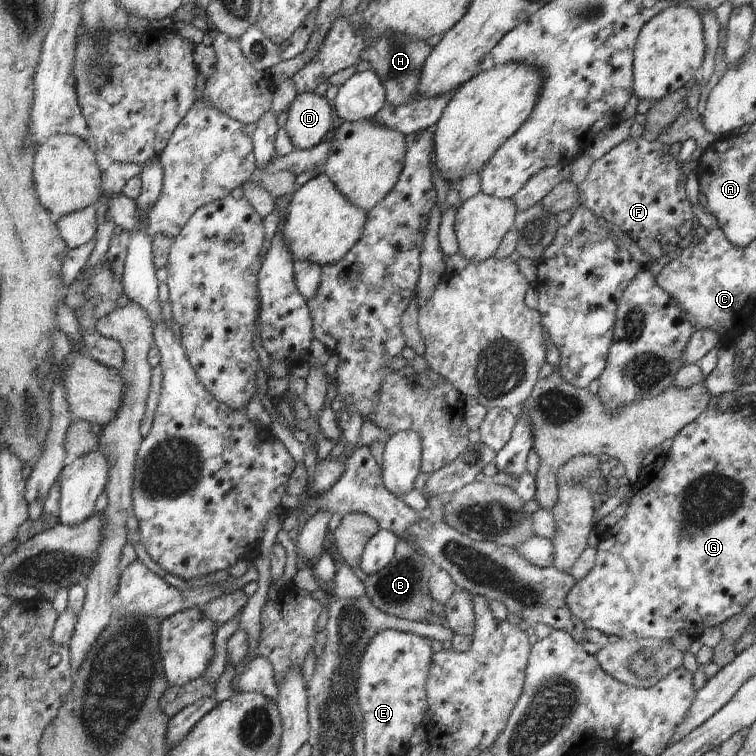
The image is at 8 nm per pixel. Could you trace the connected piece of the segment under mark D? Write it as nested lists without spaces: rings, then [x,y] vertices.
[[[315,93],[298,95],[286,113],[286,129],[296,149],[309,149],[320,144],[332,126],[332,103]]]

